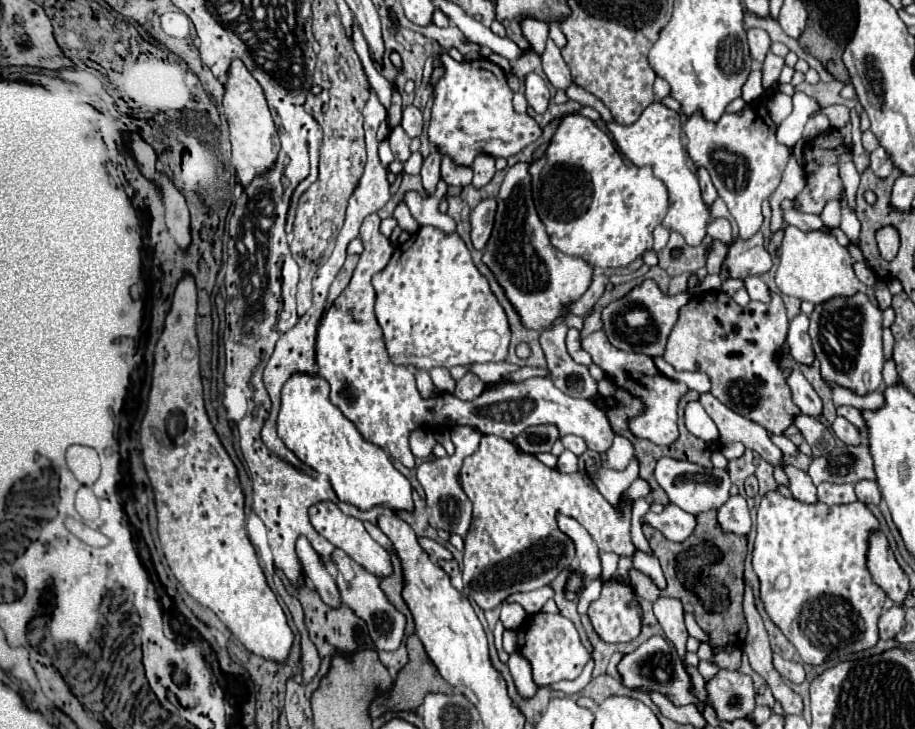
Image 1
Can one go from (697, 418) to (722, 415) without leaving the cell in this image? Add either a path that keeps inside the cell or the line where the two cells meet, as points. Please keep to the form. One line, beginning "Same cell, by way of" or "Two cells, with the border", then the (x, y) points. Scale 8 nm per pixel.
Two cells, with the border (699, 401), (708, 413), (708, 416), (712, 418), (714, 424), (718, 427), (718, 439), (709, 445)

